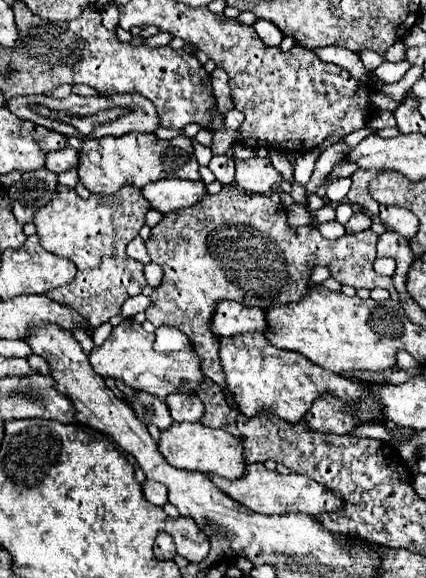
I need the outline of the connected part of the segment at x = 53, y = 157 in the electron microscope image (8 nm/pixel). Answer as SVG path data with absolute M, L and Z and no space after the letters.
M66 147L64 151L50 151L46 155L46 169L52 173L62 173L74 167L78 167L78 151L72 147Z

